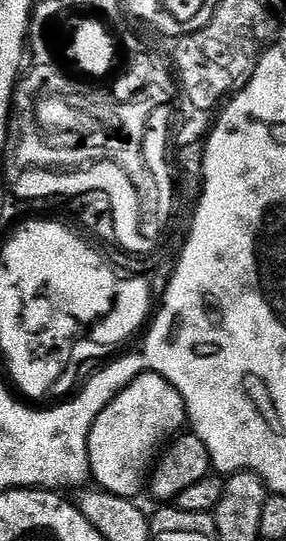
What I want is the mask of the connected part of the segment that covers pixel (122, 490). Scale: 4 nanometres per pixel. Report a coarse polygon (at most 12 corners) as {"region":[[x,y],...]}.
{"region":[[142,372],[95,418],[89,471],[126,498],[146,487],[185,403]]}

